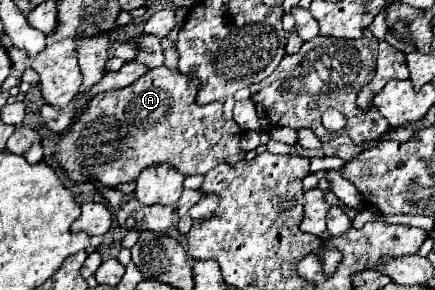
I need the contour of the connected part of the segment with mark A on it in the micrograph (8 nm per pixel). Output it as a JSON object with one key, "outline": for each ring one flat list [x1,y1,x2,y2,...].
{"outline":[[166,66,152,68,138,82,112,90,106,94,96,94,88,106,88,110,68,126,68,130,60,136,56,146,56,160,68,172,68,178,74,182,100,182,104,186,118,186,122,182,134,182,138,174,152,164,172,164,184,176,190,174,206,174,220,162,236,164,244,160,244,152,240,150,240,126,236,122,224,120,224,102,212,102,206,106,198,106,194,102,198,94,198,78,186,78,180,70,170,70]]}

